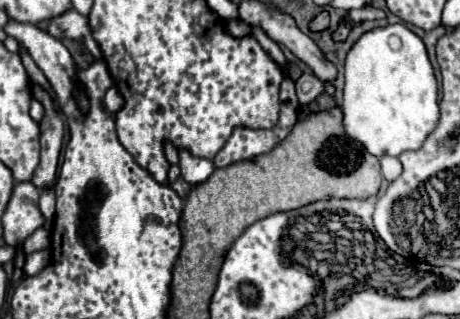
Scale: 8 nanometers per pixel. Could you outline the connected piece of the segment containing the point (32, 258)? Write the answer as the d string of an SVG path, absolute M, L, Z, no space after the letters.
M49 250L33 252L33 254L29 254L29 256L27 256L23 272L25 272L27 276L35 276L37 272L41 272L41 270L45 268L45 264L47 264L49 260L51 260L51 254L49 254Z

